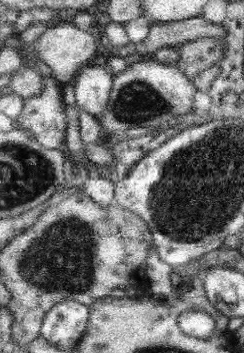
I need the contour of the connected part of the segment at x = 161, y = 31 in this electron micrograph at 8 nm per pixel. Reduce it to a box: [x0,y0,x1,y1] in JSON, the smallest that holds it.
[136,16,226,54]

